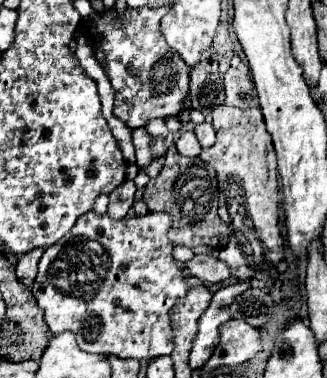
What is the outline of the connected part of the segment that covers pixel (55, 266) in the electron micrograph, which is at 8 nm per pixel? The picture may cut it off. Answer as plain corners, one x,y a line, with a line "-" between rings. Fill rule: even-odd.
94,212
80,216
72,232
62,242
46,248
32,286
32,294
44,310
44,320
50,332
74,332
78,346
92,354
114,354
136,360
170,354
174,336
168,312
176,304
176,298
182,298
188,292
182,268
178,268
172,258
174,244
166,236
170,224
172,218
164,212
150,212
146,216
122,220
110,220
106,214
96,216

